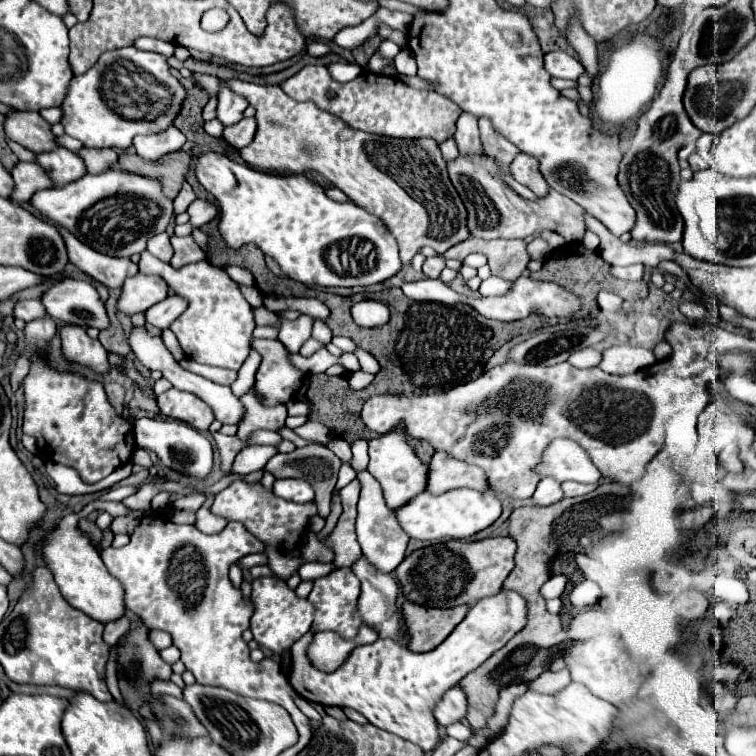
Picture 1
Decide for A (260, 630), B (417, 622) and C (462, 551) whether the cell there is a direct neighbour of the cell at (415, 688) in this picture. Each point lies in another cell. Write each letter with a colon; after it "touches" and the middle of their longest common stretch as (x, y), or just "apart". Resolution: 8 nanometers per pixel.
A: touches (299, 639)
B: touches (442, 642)
C: touches (485, 597)

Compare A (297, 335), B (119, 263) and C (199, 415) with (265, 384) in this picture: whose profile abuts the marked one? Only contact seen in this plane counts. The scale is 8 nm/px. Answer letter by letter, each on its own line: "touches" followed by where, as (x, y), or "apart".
A: touches (284, 346)
B: apart
C: apart

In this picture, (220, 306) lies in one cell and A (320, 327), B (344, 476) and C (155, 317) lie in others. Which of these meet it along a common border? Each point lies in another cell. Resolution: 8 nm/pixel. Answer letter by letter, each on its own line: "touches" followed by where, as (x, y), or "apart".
A: apart
B: apart
C: touches (185, 307)

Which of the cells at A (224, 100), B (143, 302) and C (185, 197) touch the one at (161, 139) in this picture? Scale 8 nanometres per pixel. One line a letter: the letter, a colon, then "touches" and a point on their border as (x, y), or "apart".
A: apart
B: apart
C: apart

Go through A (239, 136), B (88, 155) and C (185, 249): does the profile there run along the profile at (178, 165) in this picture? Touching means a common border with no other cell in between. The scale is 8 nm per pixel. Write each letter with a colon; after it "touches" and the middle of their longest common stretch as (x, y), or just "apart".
A: apart
B: touches (115, 161)
C: apart

